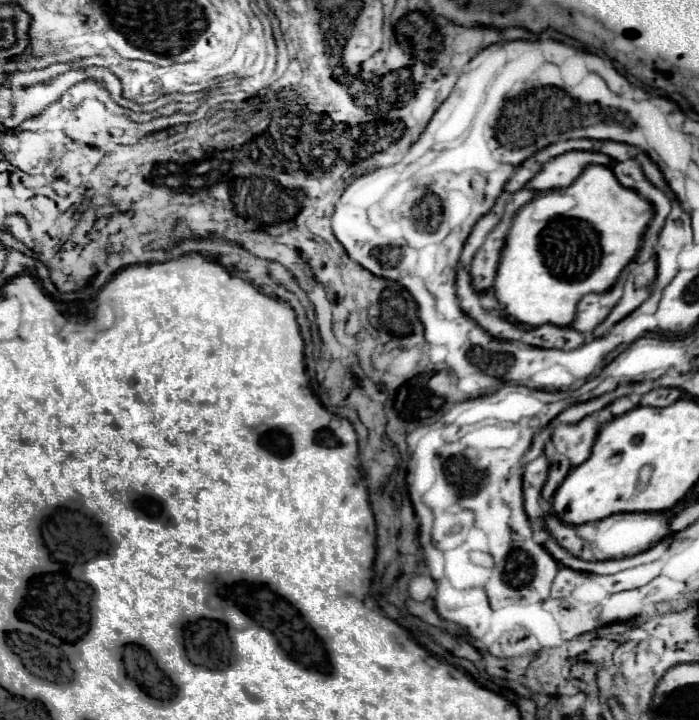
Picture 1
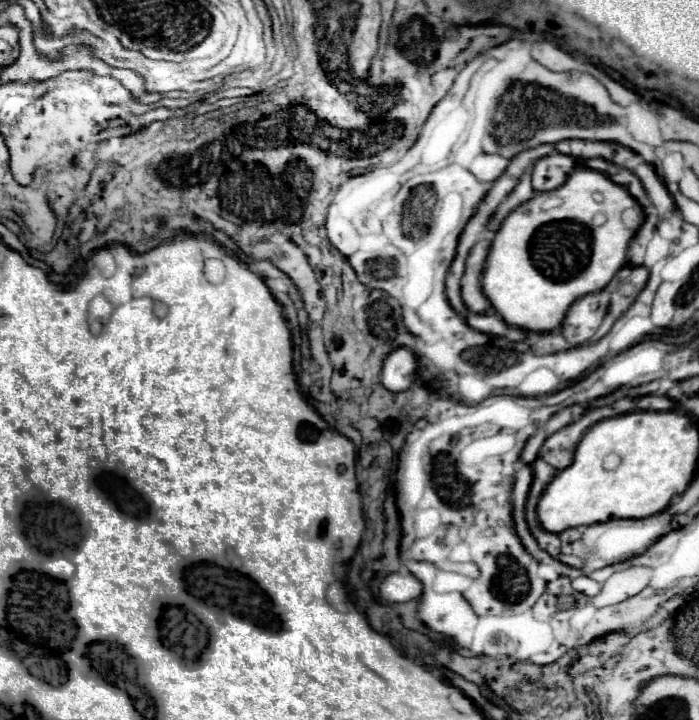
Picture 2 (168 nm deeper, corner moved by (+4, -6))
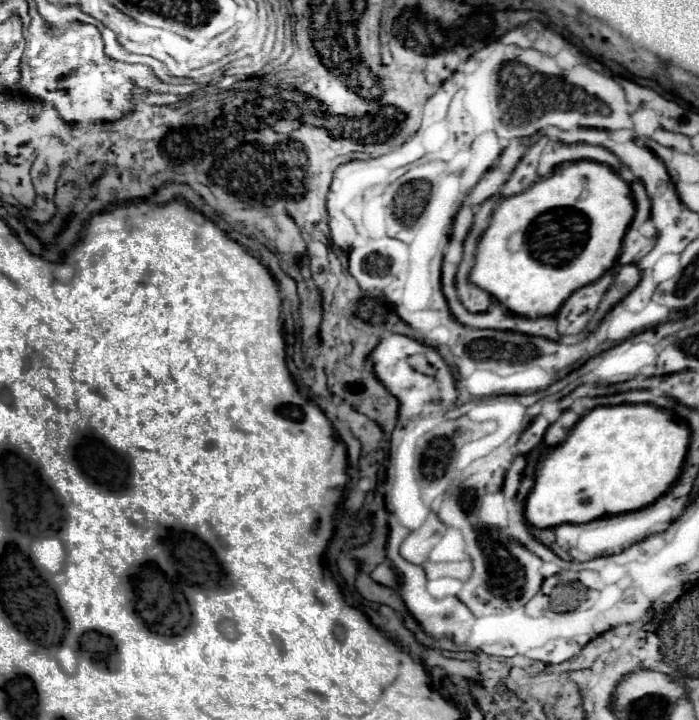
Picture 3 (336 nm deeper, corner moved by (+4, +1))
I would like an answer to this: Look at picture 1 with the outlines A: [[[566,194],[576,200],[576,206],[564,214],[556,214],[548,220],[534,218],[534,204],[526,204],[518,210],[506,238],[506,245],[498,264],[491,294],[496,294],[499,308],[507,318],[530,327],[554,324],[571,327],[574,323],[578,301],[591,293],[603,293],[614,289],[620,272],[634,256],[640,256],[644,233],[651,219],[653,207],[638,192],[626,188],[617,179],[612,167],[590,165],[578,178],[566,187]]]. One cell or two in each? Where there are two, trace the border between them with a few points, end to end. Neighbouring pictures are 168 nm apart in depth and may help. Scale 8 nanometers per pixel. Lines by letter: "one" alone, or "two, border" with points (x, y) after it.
A: one

